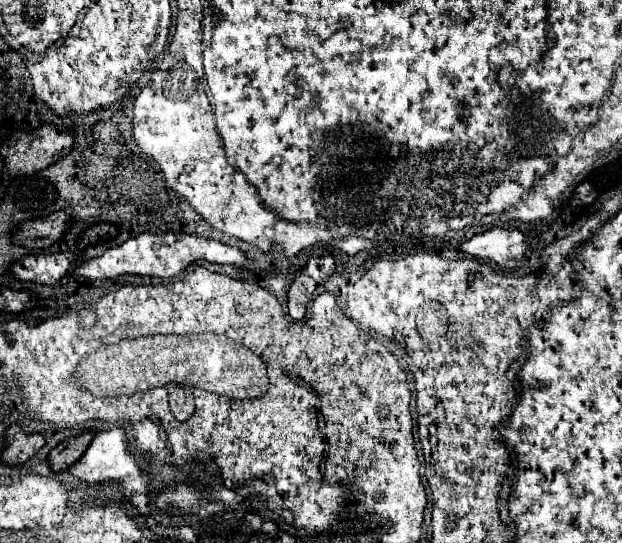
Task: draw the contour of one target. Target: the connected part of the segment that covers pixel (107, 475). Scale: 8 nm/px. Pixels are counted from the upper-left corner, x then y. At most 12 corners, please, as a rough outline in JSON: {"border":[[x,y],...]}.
{"border":[[121,428],[99,432],[69,472],[87,484],[119,482],[149,513],[147,478]]}

